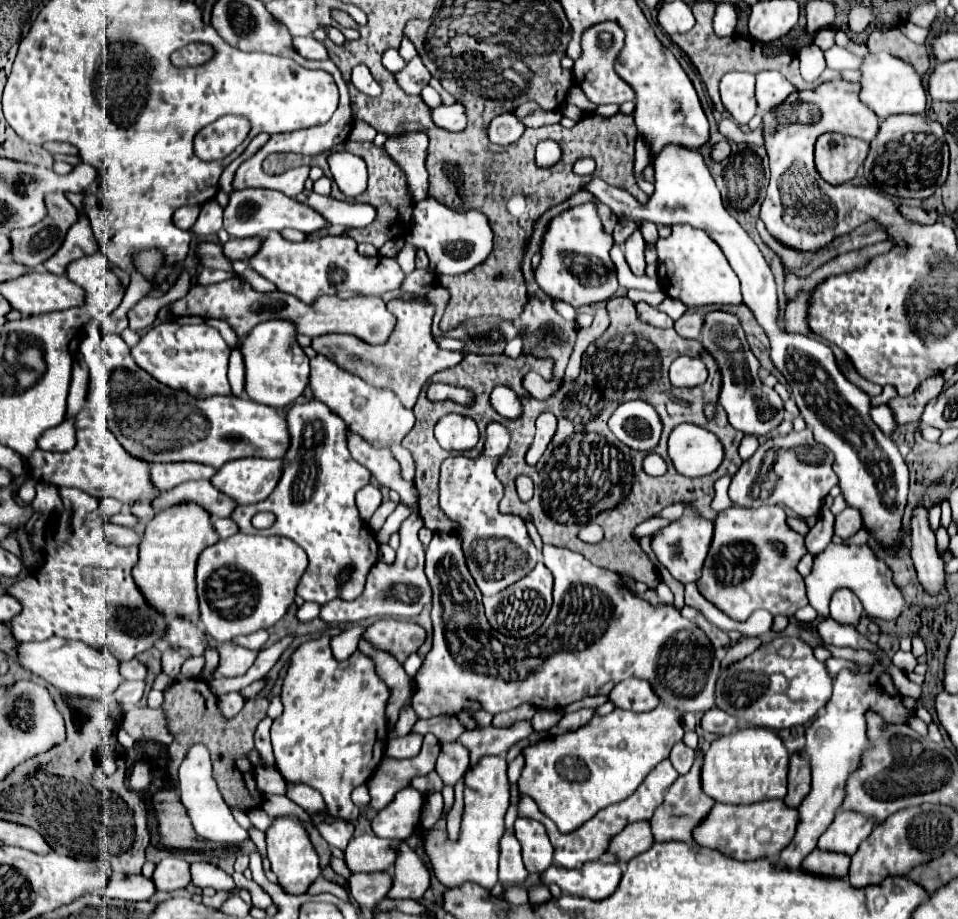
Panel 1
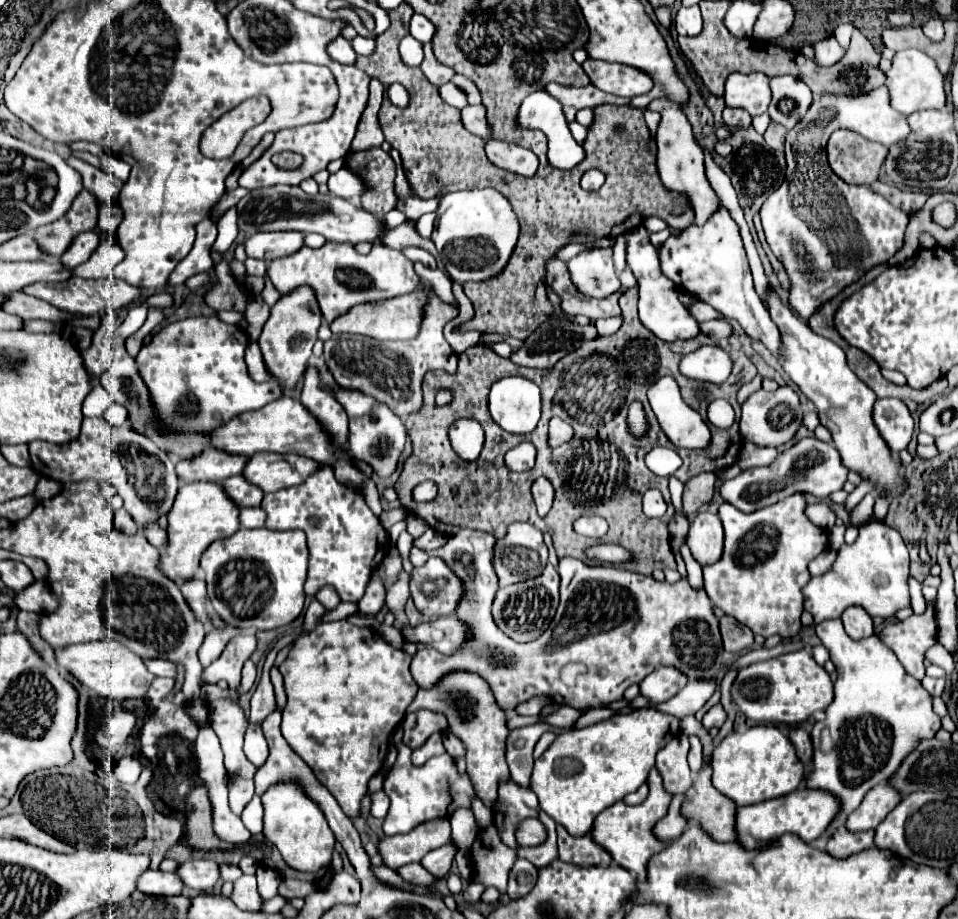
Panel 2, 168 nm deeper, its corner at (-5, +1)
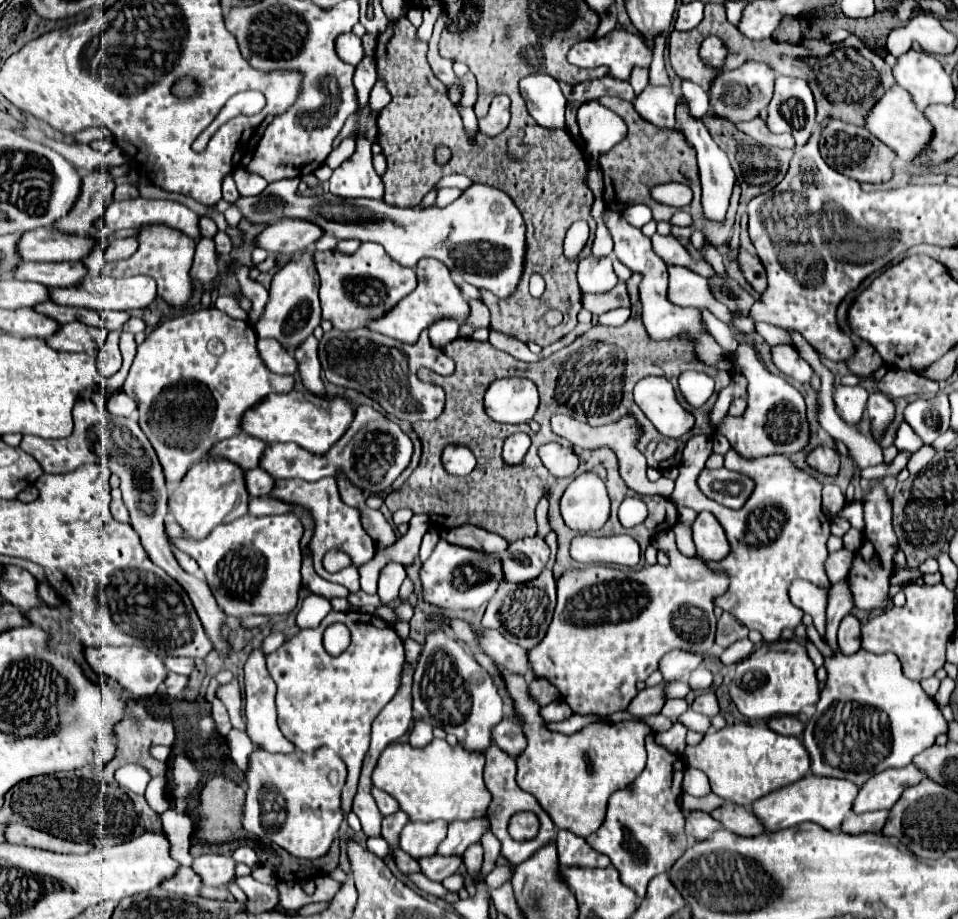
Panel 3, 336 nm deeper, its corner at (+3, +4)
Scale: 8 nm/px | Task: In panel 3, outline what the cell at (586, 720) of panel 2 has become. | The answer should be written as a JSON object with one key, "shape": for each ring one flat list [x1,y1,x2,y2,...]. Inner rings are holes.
{"shape":[[660,683,652,689,642,689,632,701,630,705,626,707,626,713,634,715,634,717,646,717,646,715,656,715,660,713,662,705,664,705,664,695,662,695,662,689,664,689,666,683]]}

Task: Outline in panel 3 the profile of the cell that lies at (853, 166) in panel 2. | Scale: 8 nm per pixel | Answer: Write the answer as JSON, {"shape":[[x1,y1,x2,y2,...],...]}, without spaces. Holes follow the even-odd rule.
{"shape":[[832,119,822,135,820,135,820,153,822,159,836,169,838,173,856,179,858,183,884,183,892,177,892,161,896,153,886,147,882,141,878,141,874,135,870,135,864,127,856,127,850,123,844,123,840,119]]}

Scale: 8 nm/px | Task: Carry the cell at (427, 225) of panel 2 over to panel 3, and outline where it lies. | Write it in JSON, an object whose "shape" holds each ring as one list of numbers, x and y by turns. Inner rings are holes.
{"shape":[[440,189,436,195,436,207,446,207,448,203,452,203,462,191,460,189]]}

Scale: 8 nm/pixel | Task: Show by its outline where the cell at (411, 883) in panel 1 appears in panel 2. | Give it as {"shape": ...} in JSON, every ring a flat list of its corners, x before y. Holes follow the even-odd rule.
{"shape":[[450,840,448,844,444,844,442,848,436,848,432,852,428,852,424,858,422,858,422,866,426,870,430,870,432,874,444,878,448,872,450,872,450,866,454,862,454,856,458,852,458,846,454,840]]}

